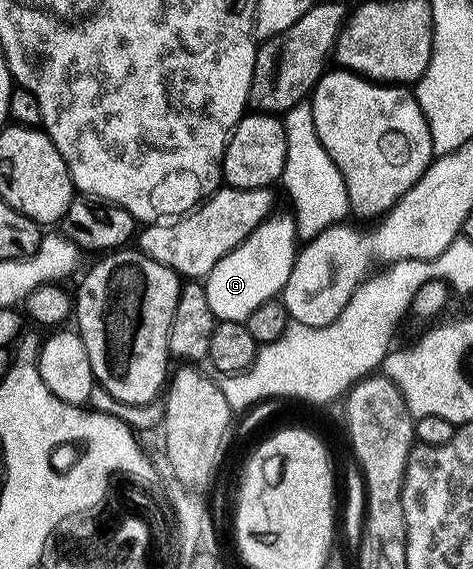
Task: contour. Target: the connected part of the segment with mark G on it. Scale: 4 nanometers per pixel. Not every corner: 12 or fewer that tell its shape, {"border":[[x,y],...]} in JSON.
{"border":[[270,216],[204,282],[218,322],[284,294],[297,262],[292,216]]}

